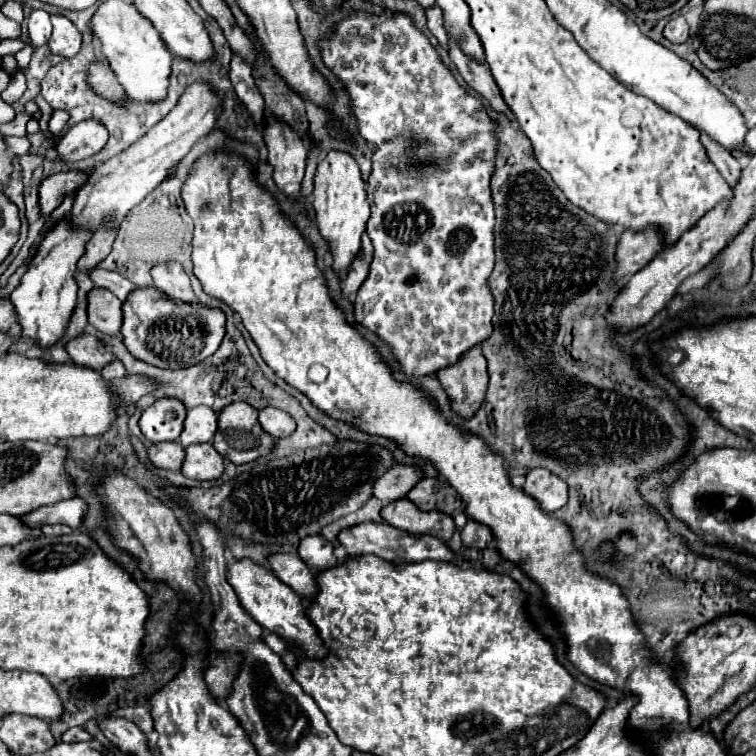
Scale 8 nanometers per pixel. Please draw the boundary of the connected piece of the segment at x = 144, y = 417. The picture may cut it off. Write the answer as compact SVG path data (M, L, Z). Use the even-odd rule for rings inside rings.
M159 398L151 406L147 406L141 414L139 426L147 440L153 444L177 440L183 430L187 408L179 398Z

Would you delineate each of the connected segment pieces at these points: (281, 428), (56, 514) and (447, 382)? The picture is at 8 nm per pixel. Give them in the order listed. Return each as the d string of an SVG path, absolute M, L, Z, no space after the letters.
M263 408L259 412L259 424L265 428L265 432L269 432L273 438L285 438L295 430L295 420L279 410L279 408Z
M71 498L71 500L57 502L57 504L41 506L33 512L21 516L21 520L33 528L41 528L45 524L67 524L73 530L77 530L83 520L85 510L87 510L87 506L81 498Z
M481 346L467 350L453 366L439 370L437 376L453 402L453 410L471 418L481 406L487 390L487 362L481 354Z

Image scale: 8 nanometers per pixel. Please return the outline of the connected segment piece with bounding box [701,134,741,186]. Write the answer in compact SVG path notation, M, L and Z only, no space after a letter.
M701 134L701 144L705 146L709 160L715 164L715 168L721 172L721 176L727 180L727 184L735 186L739 180L739 174L741 174L741 162L735 160L729 154L729 150L717 146L717 142L713 142L713 138L709 138L705 134Z

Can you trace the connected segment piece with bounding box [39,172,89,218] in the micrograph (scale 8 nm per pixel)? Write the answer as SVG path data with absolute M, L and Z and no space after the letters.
M59 172L41 182L39 188L39 204L45 218L63 202L67 194L75 194L89 178L89 172Z

